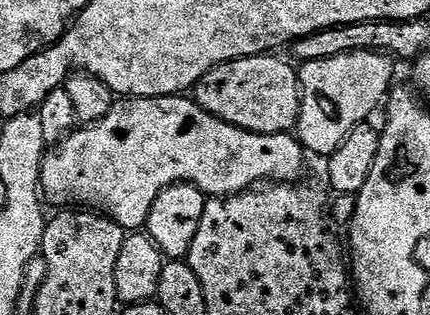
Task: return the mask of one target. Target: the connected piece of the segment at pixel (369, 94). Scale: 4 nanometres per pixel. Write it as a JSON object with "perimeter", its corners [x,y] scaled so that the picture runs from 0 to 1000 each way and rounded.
{"perimeter":[[[812,165],[744,197],[716,197],[691,219],[702,283],[702,333],[688,397],[688,438],[714,486],[765,502],[830,394],[853,390],[860,365],[900,314],[916,254],[919,194],[895,165]]]}

